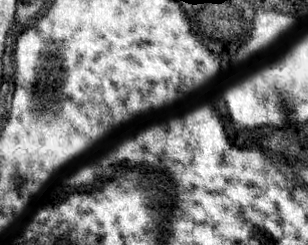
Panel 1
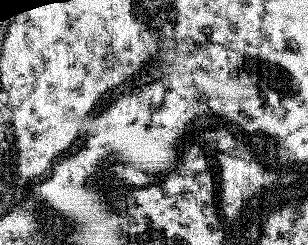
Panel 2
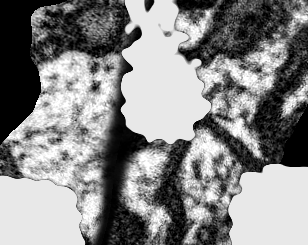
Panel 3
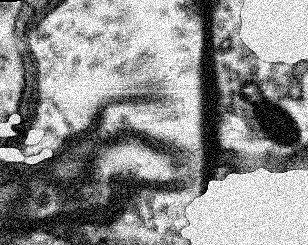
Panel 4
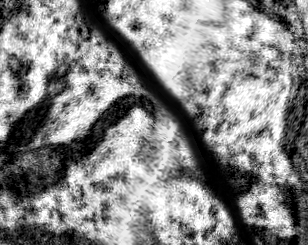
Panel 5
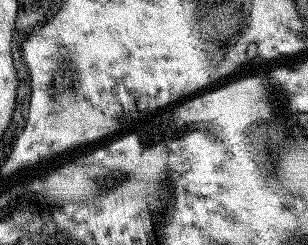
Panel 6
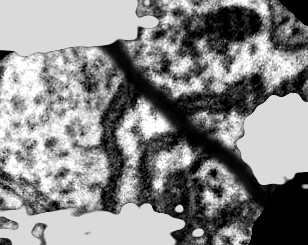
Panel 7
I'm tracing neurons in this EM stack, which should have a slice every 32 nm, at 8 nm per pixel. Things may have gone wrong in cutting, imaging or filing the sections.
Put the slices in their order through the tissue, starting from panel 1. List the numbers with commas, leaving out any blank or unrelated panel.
1, 6, 5, 3, 4, 7, 2

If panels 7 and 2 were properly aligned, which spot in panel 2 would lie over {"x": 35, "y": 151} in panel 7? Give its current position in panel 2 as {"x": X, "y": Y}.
{"x": 36, "y": 83}

